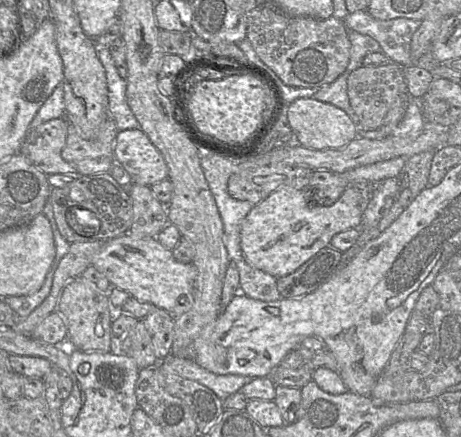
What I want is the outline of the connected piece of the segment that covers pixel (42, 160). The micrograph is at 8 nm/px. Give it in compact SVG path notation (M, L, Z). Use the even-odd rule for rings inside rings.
M62 118L51 119L40 124L36 129L30 129L19 153L21 153L34 167L44 174L77 174L76 168L64 160L61 152L66 144L69 122Z

